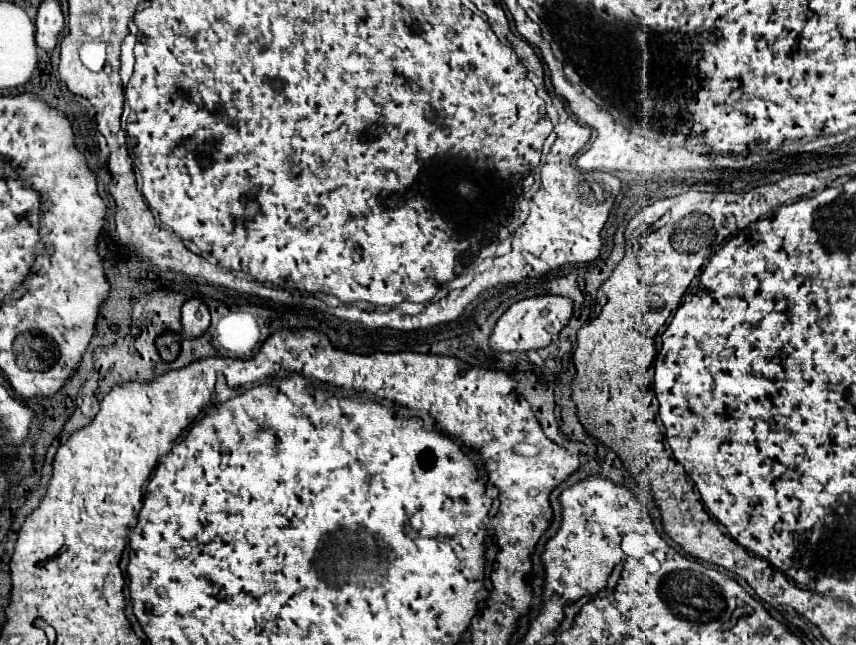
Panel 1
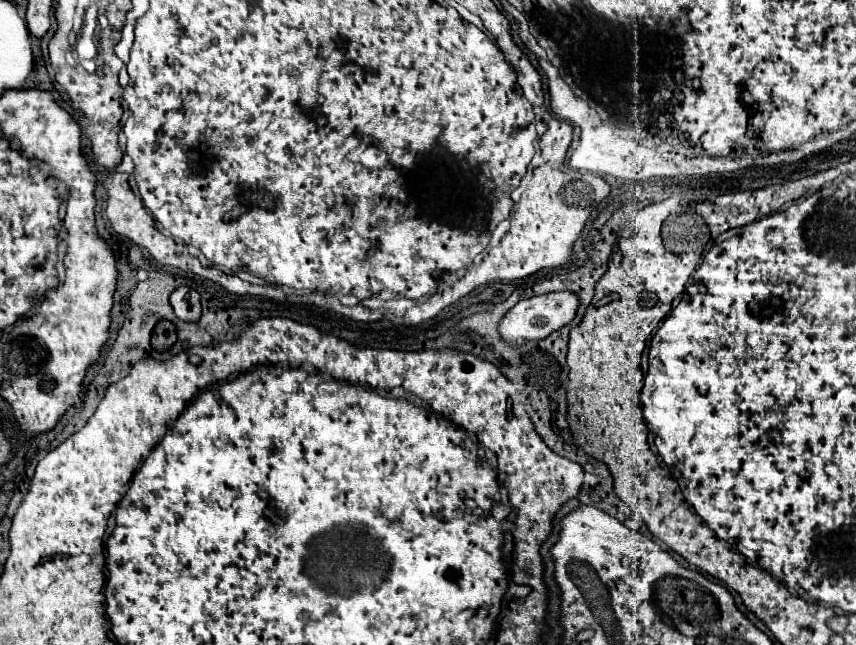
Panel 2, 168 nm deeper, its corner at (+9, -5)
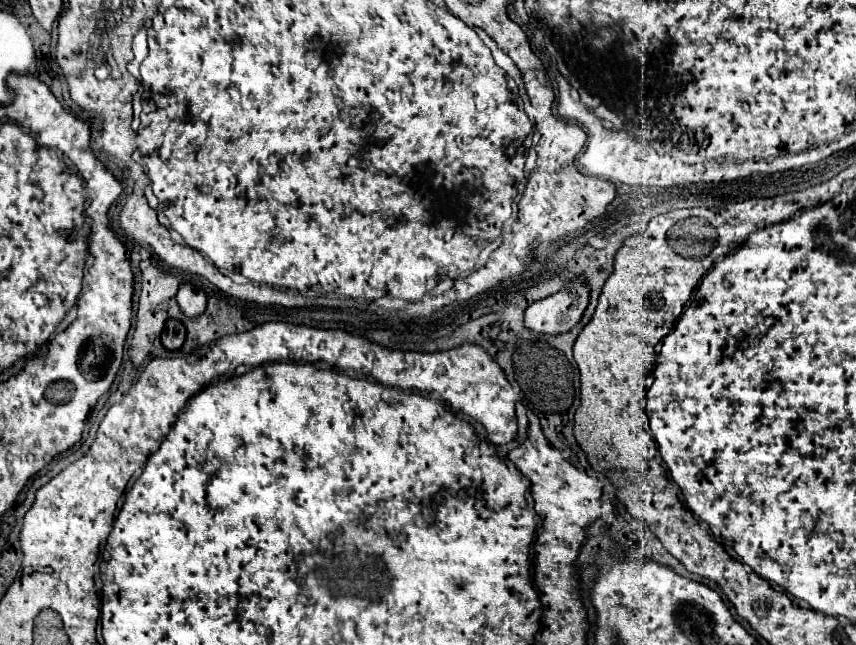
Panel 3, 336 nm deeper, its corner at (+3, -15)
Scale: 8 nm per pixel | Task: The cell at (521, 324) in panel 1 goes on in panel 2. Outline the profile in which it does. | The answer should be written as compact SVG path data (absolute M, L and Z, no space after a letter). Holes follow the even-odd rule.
M551 292L551 294L543 294L543 296L533 296L533 298L525 298L519 300L499 322L499 334L501 338L515 346L517 342L533 342L533 340L543 340L549 334L553 334L555 330L567 326L577 312L579 300L575 294L571 292Z

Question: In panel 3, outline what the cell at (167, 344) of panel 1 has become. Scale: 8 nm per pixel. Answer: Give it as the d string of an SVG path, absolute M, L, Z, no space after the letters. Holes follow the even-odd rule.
M169 318L165 322L165 328L163 328L163 336L161 336L161 342L165 348L169 350L179 350L185 342L185 326L175 320L175 318Z

